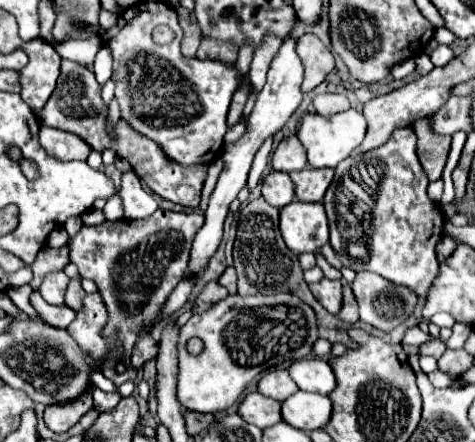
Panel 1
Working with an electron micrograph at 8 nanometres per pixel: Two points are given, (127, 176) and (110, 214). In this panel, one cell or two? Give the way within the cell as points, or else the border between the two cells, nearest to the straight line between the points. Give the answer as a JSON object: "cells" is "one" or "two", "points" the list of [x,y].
{"cells":"two","points":[[115,194],[120,195],[123,201],[124,219]]}

